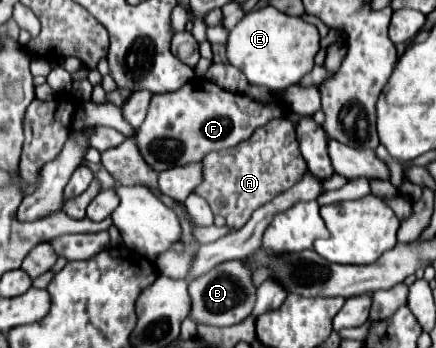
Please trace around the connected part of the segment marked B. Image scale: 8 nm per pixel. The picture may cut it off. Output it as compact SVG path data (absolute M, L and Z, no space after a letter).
M243 260L235 262L221 262L221 266L215 266L215 270L209 270L207 274L201 274L199 278L189 282L189 294L193 300L191 318L197 324L209 324L209 326L233 326L241 320L245 320L255 306L255 284L251 280L251 270L243 266Z

